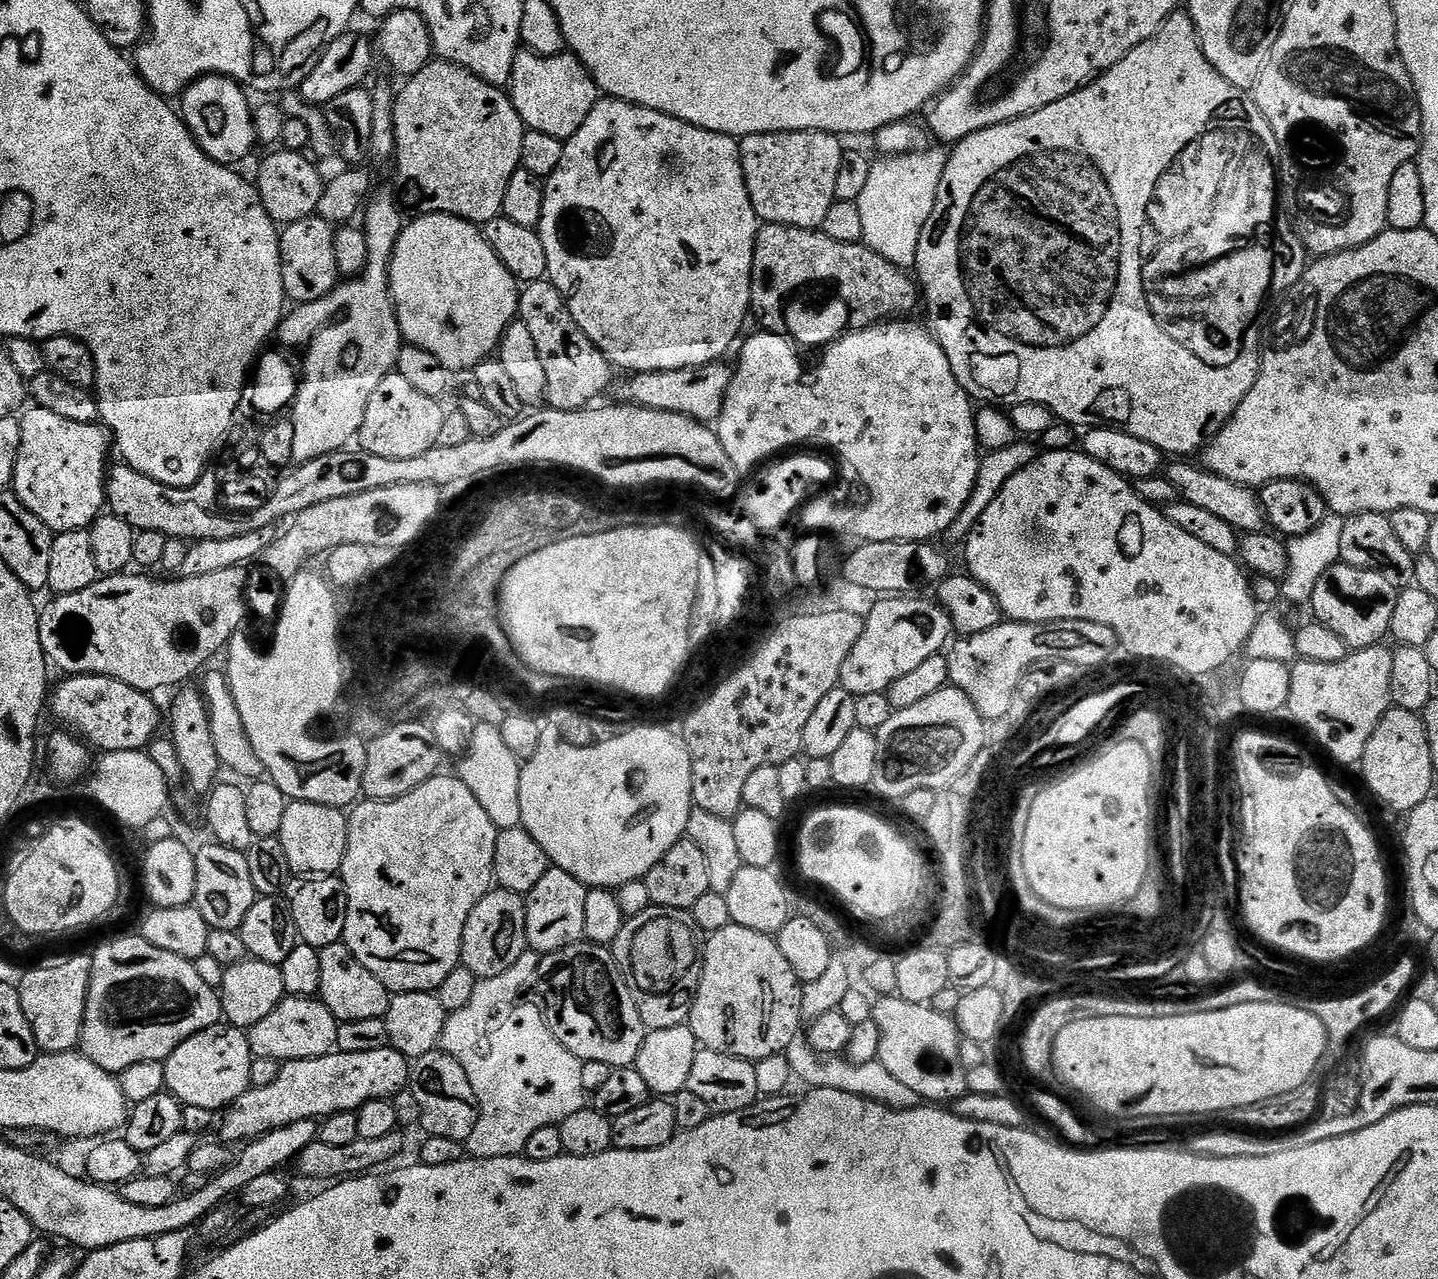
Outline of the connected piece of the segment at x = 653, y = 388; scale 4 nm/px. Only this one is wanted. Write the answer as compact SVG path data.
M724 362L669 372L637 372L627 377L628 381L620 388L619 399L650 410L682 414L701 422L715 422L720 419L732 374L733 369L727 368Z

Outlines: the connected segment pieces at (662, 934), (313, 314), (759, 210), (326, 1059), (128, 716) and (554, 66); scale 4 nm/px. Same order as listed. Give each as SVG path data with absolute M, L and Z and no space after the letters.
M647 908L642 914L629 916L624 921L615 944L610 951L624 975L628 989L632 991L638 1014L645 1029L665 1028L685 1023L692 1013L692 999L700 985L700 975L704 969L704 946L700 927L694 922L691 911L683 912L673 908Z
M391 195L375 196L367 201L362 212L362 227L368 247L360 275L337 283L330 294L314 302L293 307L280 322L284 327L284 341L289 346L296 347L297 344L304 348L302 370L308 381L303 390L295 390L290 407L296 420L296 456L304 456L307 460L347 449L351 445L348 443L357 439L362 418L366 418L366 402L370 402L370 394L374 394L378 382L394 371L402 347L400 323L388 287L388 266L392 263L392 251L400 237L402 209Z
M767 132L739 141L742 174L757 217L764 224L819 229L835 202L834 185L838 165L846 151L841 137L833 132Z
M391 1046L382 1050L369 1050L366 1054L346 1054L335 1050L326 1056L310 1058L309 1060L290 1060L281 1063L278 1078L270 1086L249 1088L239 1096L235 1102L223 1109L218 1120L219 1139L229 1146L240 1146L258 1136L264 1136L272 1128L290 1126L294 1122L315 1120L317 1122L325 1116L333 1116L339 1112L359 1112L366 1102L375 1100L391 1100L399 1092L409 1087L408 1073L410 1061L397 1048Z
M86 674L85 676L63 677L60 685L50 692L50 712L61 720L65 729L71 730L93 749L100 748L101 753L118 750L145 751L158 736L162 724L162 708L155 704L147 692L134 690L118 678Z
M520 50L512 63L510 95L525 129L565 141L586 122L586 114L594 110L602 93L583 62L571 51L565 50L560 56L537 56L535 52Z

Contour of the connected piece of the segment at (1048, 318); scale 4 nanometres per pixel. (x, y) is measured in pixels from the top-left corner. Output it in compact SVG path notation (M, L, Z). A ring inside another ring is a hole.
M1181 10L1170 14L1170 18L1153 36L1146 38L1142 46L1134 46L1126 58L1119 60L1113 68L1108 68L1100 73L1091 82L1079 88L1074 94L1062 98L1058 102L1050 102L1037 112L1026 114L1017 120L1011 120L998 126L990 126L986 130L978 130L966 138L956 141L954 147L948 152L946 170L942 170L942 182L938 186L938 198L934 202L934 214L930 214L930 222L922 230L922 238L918 238L918 254L916 255L916 266L914 269L915 279L918 281L919 291L922 293L922 304L928 307L927 327L930 329L933 338L942 346L946 358L950 362L950 370L954 378L958 378L960 388L968 393L973 401L983 402L988 406L1013 406L1022 403L1036 403L1038 406L1046 407L1052 412L1057 421L1075 426L1080 430L1090 428L1119 428L1126 434L1134 434L1134 438L1142 438L1142 442L1150 442L1150 446L1158 446L1158 450L1172 458L1188 458L1191 452L1199 453L1209 440L1222 430L1222 426L1232 417L1234 410L1246 398L1250 386L1260 377L1260 362L1262 359L1262 337L1261 336L1240 336L1250 316L1255 315L1256 307L1259 307L1260 298L1264 288L1268 285L1268 268L1271 267L1271 256L1275 244L1268 241L1255 243L1257 249L1248 249L1248 252L1237 253L1237 256L1229 257L1228 260L1215 264L1215 256L1223 255L1225 249L1232 248L1233 242L1238 239L1255 239L1255 231L1260 235L1266 235L1273 231L1272 219L1276 216L1276 164L1272 159L1279 152L1282 152L1282 144L1274 138L1274 130L1270 130L1270 122L1258 110L1255 99L1246 94L1245 89L1236 88L1204 56L1200 48L1200 39L1196 37L1196 27L1192 19L1188 17L1187 11ZM1258 250L1262 250L1262 276L1260 286L1258 278L1252 282L1250 264L1256 260L1258 268Z

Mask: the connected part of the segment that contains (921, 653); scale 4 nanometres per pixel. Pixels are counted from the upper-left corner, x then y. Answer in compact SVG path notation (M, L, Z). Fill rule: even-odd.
M880 598L866 612L862 638L854 642L854 650L850 650L850 658L846 658L842 666L839 687L855 697L887 692L891 684L902 678L902 674L910 674L910 670L926 662L926 658L945 651L948 635L954 632L948 611L931 599L910 599L914 598Z

